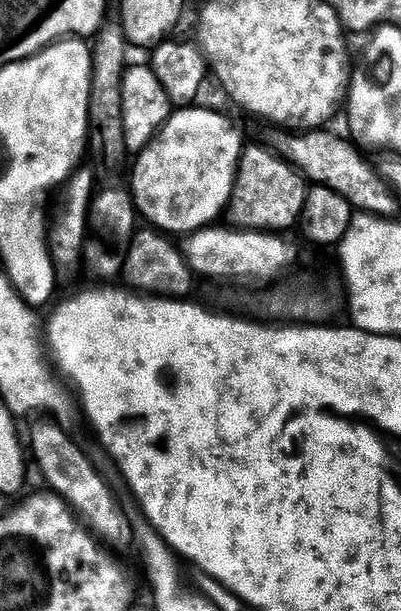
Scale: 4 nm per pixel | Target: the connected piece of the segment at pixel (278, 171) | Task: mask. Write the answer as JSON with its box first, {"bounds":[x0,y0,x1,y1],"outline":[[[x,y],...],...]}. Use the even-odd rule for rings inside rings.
{"bounds":[225,147,308,234],"outline":[[[244,147],[243,155],[239,157],[239,168],[235,171],[235,184],[232,186],[231,198],[225,209],[225,216],[236,229],[248,232],[270,232],[272,234],[286,233],[286,228],[294,229],[299,222],[299,214],[307,197],[308,185],[304,177],[292,168],[285,160],[279,159],[270,148]]]}

